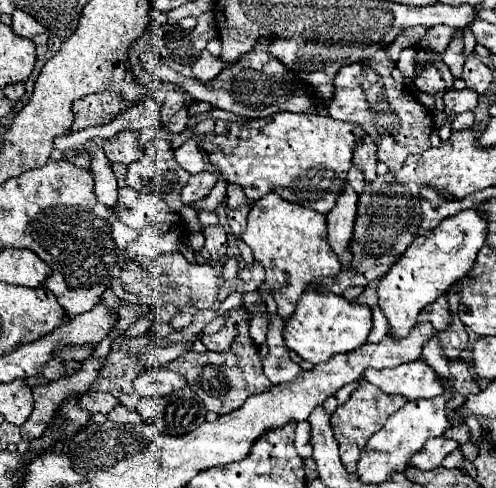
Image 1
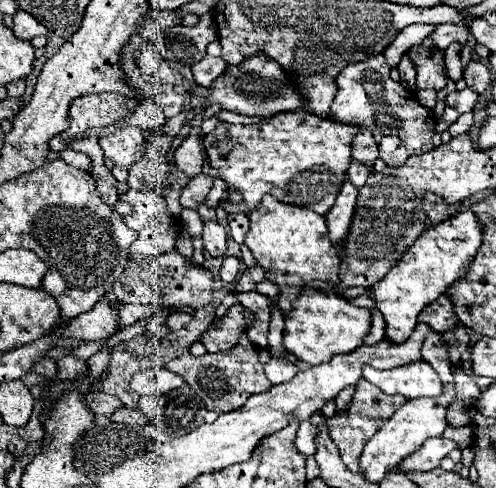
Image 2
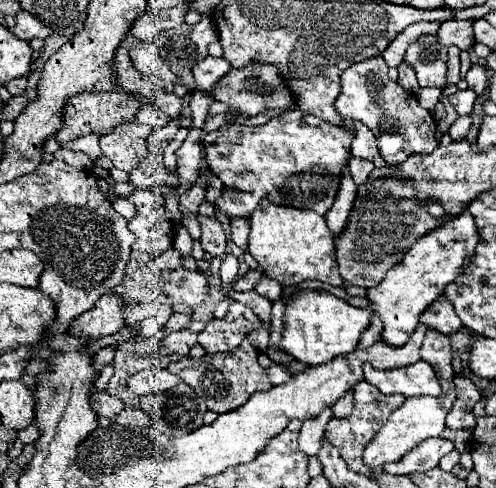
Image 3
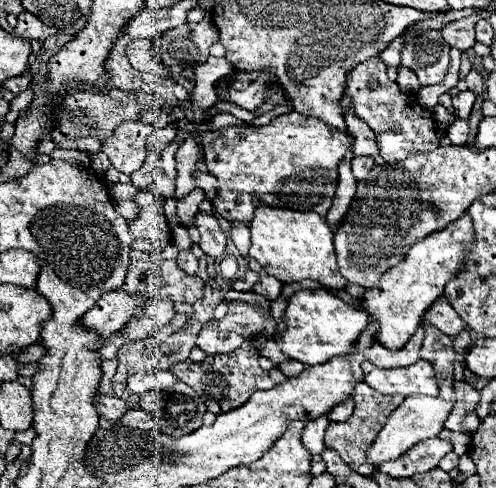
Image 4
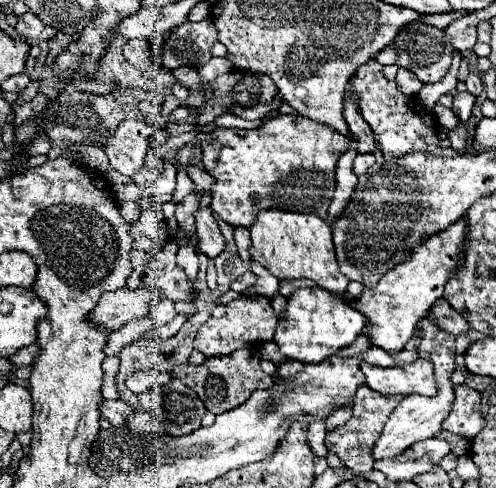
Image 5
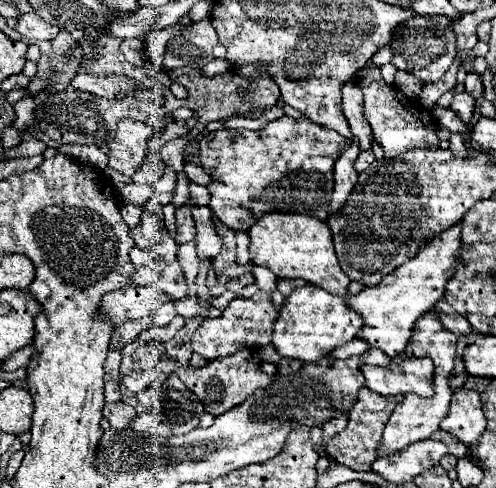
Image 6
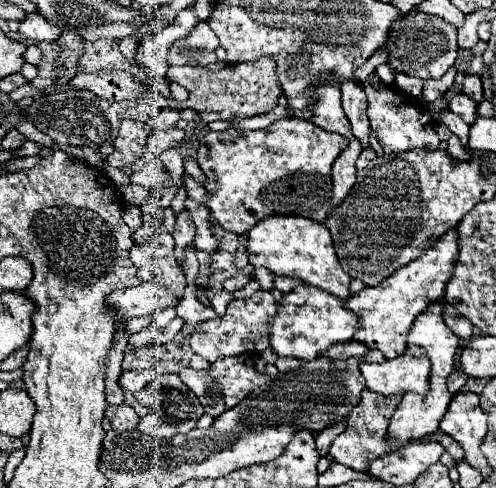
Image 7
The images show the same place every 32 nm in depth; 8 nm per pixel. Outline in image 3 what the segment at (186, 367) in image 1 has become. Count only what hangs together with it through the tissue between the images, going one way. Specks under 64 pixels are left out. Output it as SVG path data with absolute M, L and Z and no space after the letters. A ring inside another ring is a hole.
M244 338L240 348L232 350L232 352L224 352L224 354L216 354L216 356L206 354L200 360L194 360L194 358L186 356L178 362L172 362L168 366L168 370L172 374L176 374L178 378L182 378L182 382L186 382L200 398L204 398L208 410L216 412L216 414L236 410L254 392L272 388L272 382L268 380L266 370L258 364L258 350L248 342L248 338Z

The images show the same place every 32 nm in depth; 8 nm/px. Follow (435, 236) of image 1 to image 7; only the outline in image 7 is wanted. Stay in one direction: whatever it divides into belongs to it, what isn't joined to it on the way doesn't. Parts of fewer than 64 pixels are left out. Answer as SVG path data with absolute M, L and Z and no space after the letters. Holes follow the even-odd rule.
M448 230L432 248L430 252L424 252L420 256L420 260L414 260L412 264L406 264L406 268L396 270L392 276L388 276L388 280L382 280L378 286L366 286L364 290L360 290L358 294L350 296L348 300L344 300L344 308L352 310L358 320L360 320L360 328L356 330L356 334L352 336L352 340L366 344L370 350L380 350L386 358L396 358L406 350L406 336L408 336L408 328L412 326L412 322L416 320L416 316L432 302L438 300L440 296L444 296L444 288L448 284L448 280L452 278L454 272L454 264L456 264L456 230Z

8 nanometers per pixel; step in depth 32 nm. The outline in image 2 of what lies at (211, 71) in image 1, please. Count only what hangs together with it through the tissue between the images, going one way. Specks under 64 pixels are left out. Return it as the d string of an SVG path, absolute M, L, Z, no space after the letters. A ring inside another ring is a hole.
M206 54L198 64L192 66L192 74L194 74L196 84L204 86L204 88L210 88L212 82L218 76L222 76L226 70L228 70L228 62L222 58L214 58L210 54Z

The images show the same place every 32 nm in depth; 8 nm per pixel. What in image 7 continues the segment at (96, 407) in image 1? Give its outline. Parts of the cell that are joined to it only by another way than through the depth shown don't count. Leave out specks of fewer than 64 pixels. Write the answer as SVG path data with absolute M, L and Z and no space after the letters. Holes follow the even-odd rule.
M122 404L120 408L106 408L106 416L110 418L110 422L112 422L112 428L116 430L116 432L132 432L132 430L136 430L136 426L138 426L138 414L134 412L134 408L130 408L130 406L126 406L126 404Z

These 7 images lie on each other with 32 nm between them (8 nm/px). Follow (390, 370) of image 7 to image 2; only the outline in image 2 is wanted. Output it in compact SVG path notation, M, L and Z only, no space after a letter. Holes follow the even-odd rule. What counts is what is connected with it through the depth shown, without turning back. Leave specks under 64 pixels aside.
M424 360L390 370L376 370L372 366L364 366L364 378L370 384L378 386L384 394L402 394L406 398L440 396L442 392L442 382L438 374Z

